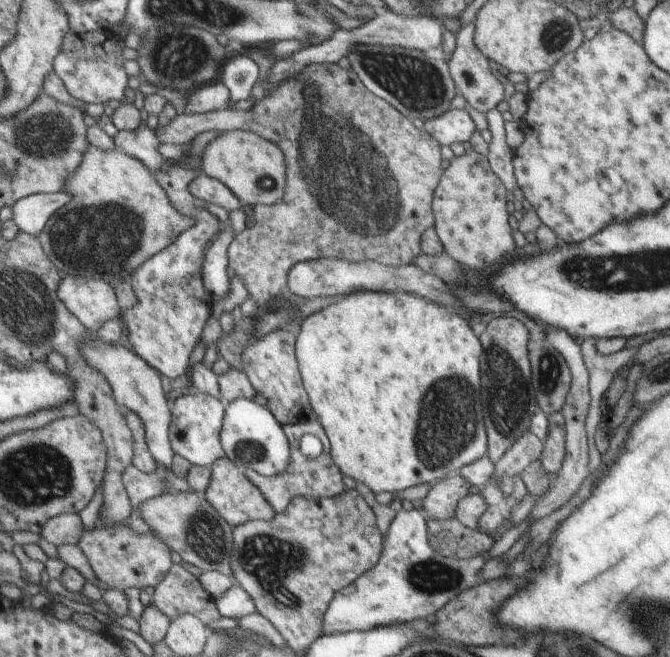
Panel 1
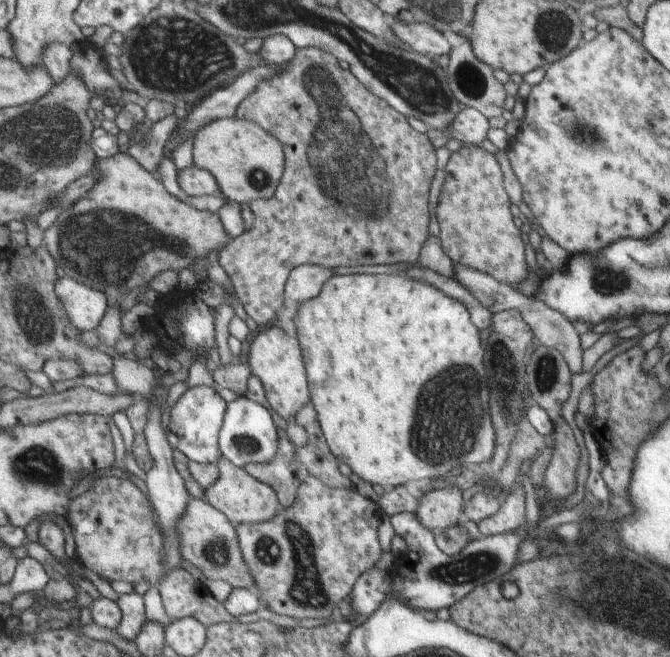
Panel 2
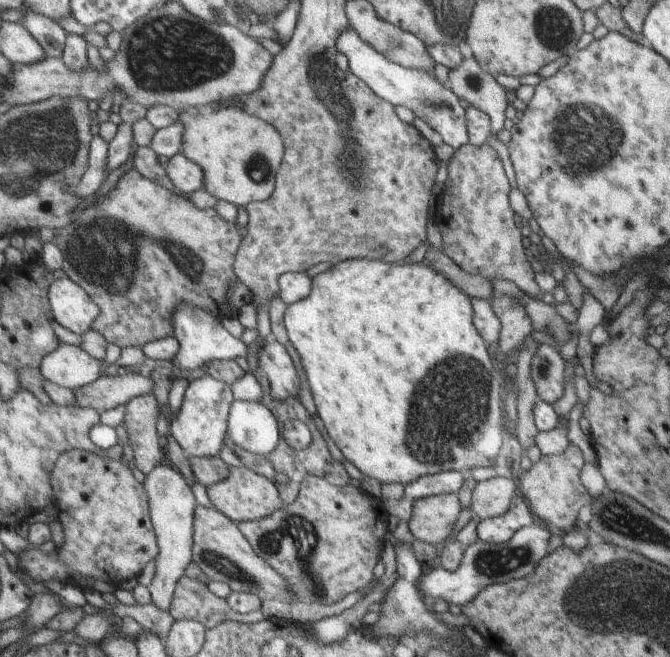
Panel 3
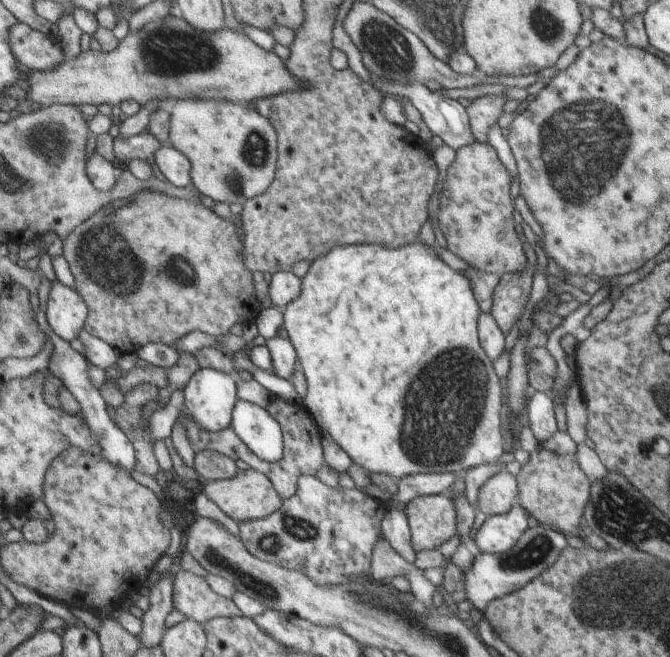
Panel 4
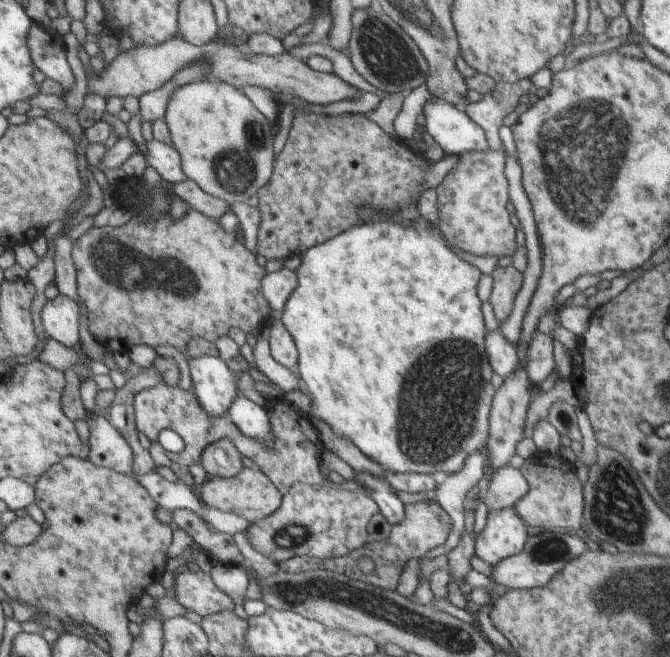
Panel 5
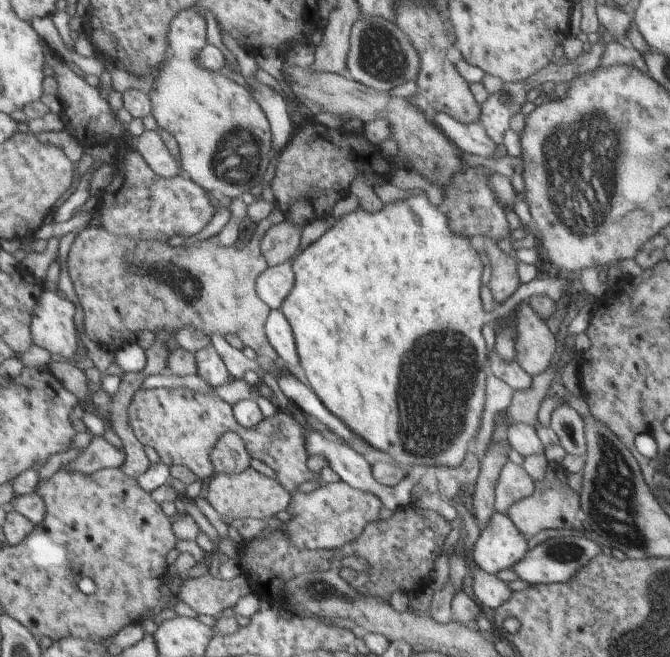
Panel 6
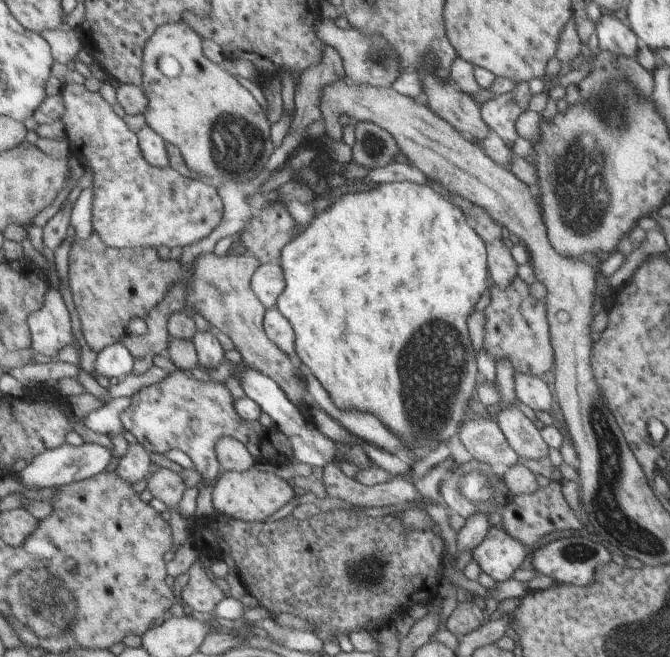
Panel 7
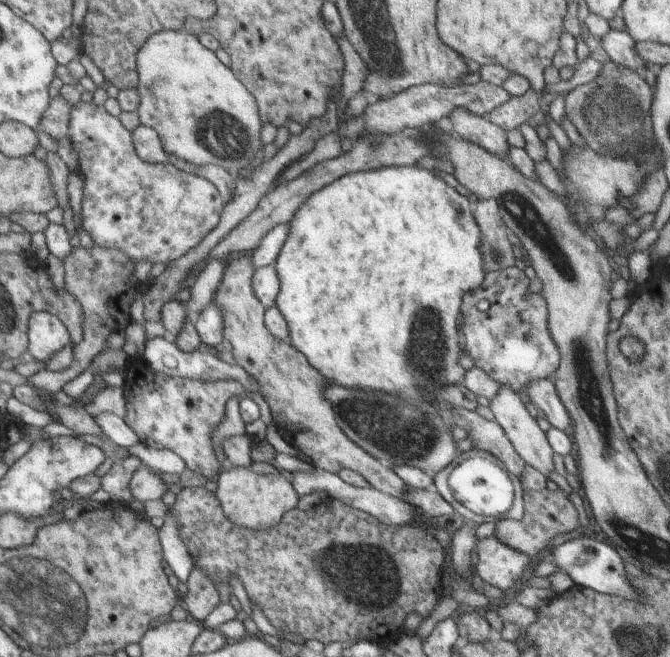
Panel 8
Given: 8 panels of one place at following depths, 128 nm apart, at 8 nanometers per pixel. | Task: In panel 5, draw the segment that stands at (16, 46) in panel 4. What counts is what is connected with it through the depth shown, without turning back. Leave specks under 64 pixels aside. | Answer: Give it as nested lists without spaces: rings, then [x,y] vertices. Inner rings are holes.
[[[34,24],[29,31],[28,46],[34,66],[58,82],[64,90],[69,91],[74,87],[74,74],[66,59],[64,38],[51,27],[44,27],[42,24]]]

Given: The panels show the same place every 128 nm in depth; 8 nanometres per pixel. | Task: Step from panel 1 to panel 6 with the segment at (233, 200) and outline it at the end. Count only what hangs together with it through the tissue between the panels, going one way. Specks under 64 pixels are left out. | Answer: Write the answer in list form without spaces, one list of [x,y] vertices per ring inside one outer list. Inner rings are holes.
[[[145,130],[137,137],[137,141],[136,146],[142,158],[145,158],[156,174],[165,179],[182,174],[179,162],[174,160],[158,131]]]

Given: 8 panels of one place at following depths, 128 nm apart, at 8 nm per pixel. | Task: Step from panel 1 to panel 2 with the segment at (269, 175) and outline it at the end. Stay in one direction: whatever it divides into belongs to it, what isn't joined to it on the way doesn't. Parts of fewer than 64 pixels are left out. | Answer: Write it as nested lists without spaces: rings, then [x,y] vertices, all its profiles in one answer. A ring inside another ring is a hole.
[[[223,118],[203,126],[194,138],[194,165],[208,170],[216,178],[220,192],[227,200],[239,204],[268,200],[279,187],[285,156],[282,145],[248,119]]]

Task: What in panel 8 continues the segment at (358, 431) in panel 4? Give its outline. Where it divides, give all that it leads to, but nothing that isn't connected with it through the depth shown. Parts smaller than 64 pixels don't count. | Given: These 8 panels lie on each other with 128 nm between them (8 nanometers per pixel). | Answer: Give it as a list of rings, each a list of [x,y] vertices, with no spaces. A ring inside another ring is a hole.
[[[415,165],[402,166],[402,168],[392,166],[392,168],[378,168],[378,170],[368,170],[368,172],[352,172],[352,174],[344,176],[344,178],[338,178],[338,180],[335,180],[332,184],[324,186],[322,190],[314,192],[314,194],[312,194],[312,196],[310,196],[310,198],[296,210],[296,214],[292,216],[292,220],[289,220],[290,224],[288,224],[288,226],[290,226],[290,232],[288,232],[288,236],[286,236],[286,240],[284,240],[284,244],[282,244],[282,248],[280,248],[280,252],[274,262],[278,278],[281,281],[281,290],[276,297],[275,305],[278,307],[278,310],[282,311],[282,314],[288,323],[290,344],[294,346],[296,350],[299,350],[304,354],[306,360],[310,362],[310,366],[316,368],[324,378],[327,378],[327,380],[334,385],[348,388],[348,390],[356,389],[366,390],[366,392],[386,392],[386,394],[394,394],[394,396],[398,394],[400,398],[404,398],[406,402],[414,404],[414,406],[420,408],[422,412],[425,411],[425,409],[421,407],[422,403],[431,404],[432,402],[438,401],[442,401],[442,404],[445,403],[442,398],[444,386],[452,386],[455,383],[463,382],[464,380],[464,374],[466,374],[465,367],[458,364],[461,351],[463,350],[461,344],[458,342],[456,328],[456,326],[458,326],[458,313],[462,306],[462,298],[464,298],[464,294],[466,294],[466,292],[472,292],[472,290],[476,290],[476,288],[480,288],[480,286],[482,286],[482,281],[486,276],[482,252],[480,252],[480,238],[482,238],[482,234],[473,215],[473,204],[471,199],[462,189],[448,186],[448,184],[436,174],[436,171],[432,171],[433,170],[426,170],[426,168],[420,168],[420,166]]]

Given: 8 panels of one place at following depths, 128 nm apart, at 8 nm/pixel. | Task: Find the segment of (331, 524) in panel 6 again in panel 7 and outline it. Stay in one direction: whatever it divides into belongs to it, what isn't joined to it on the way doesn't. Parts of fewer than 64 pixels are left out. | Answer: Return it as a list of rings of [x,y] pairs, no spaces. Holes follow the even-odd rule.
[[[323,466],[323,484],[328,497],[334,497],[350,503],[355,507],[380,507],[383,504],[406,504],[418,502],[420,494],[413,481],[403,476],[391,477],[384,484],[362,486],[353,478],[348,478],[338,466]]]

